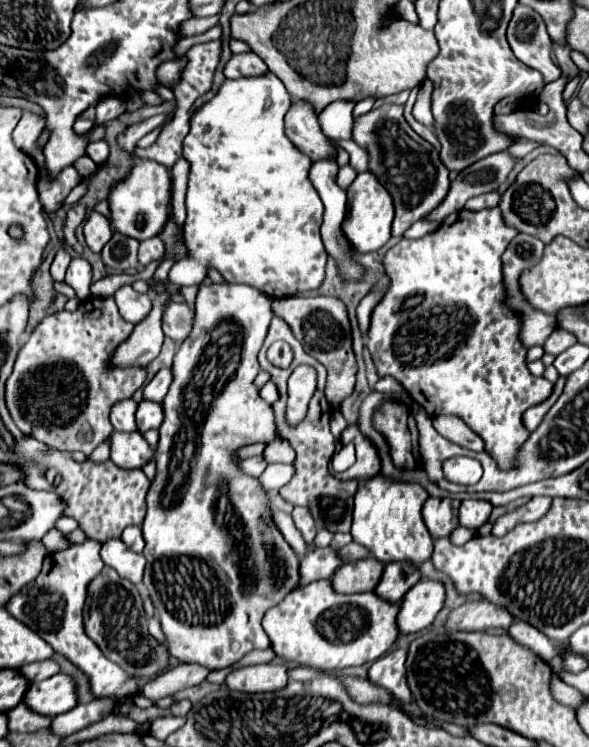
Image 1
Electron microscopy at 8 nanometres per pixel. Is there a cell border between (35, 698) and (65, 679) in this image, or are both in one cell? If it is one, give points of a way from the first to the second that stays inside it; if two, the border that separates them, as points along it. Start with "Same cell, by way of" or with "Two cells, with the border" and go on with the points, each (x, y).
Same cell, by way of (58, 693)

